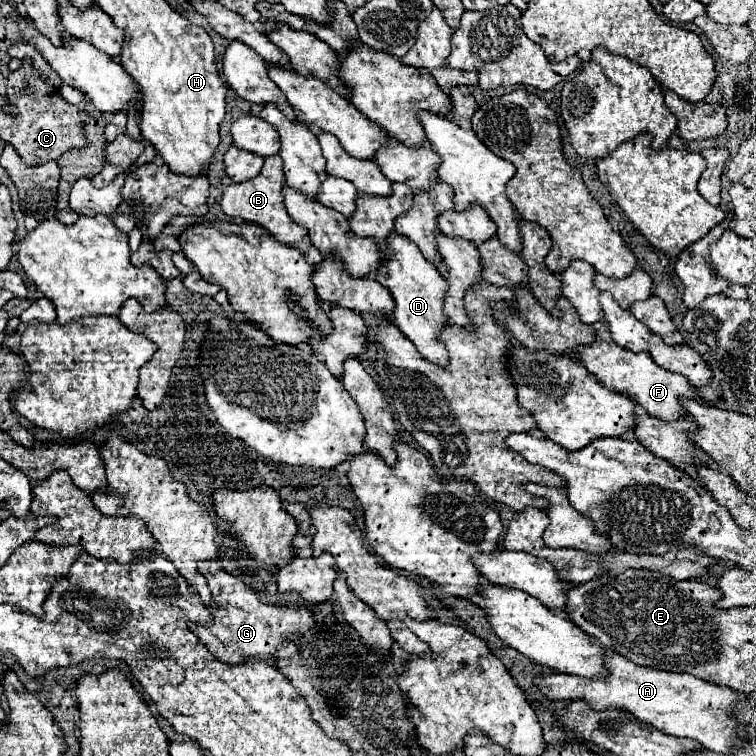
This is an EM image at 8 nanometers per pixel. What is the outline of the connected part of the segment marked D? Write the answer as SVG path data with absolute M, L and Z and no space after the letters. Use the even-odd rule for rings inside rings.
M391 234L387 248L385 248L385 264L375 272L375 280L383 284L391 296L397 302L397 308L393 312L397 328L407 336L421 356L433 364L447 366L449 354L447 348L443 348L439 336L441 330L449 326L447 314L443 314L443 294L447 294L447 282L439 274L439 270L421 254L421 250L405 236Z

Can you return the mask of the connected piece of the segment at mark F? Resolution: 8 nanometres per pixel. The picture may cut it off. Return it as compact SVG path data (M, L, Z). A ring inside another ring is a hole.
M597 326L595 342L591 346L583 346L579 356L581 356L583 366L591 374L595 374L601 380L603 386L607 386L607 388L611 388L615 392L623 392L623 394L631 396L651 416L665 418L665 420L679 420L679 418L689 416L687 410L683 410L683 406L679 404L679 398L689 398L689 400L707 404L707 400L703 400L699 396L699 392L687 382L687 378L657 366L647 352L635 354L635 352L627 352L627 350L619 348L611 340L611 334L609 334L607 326Z

